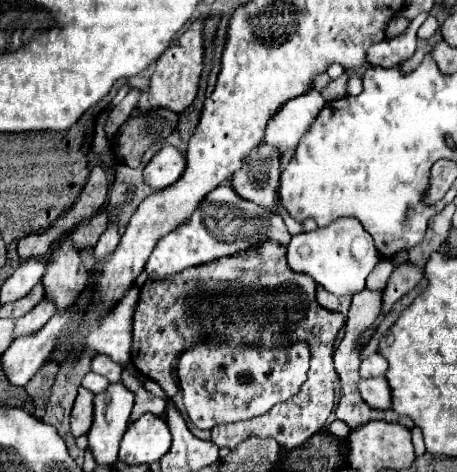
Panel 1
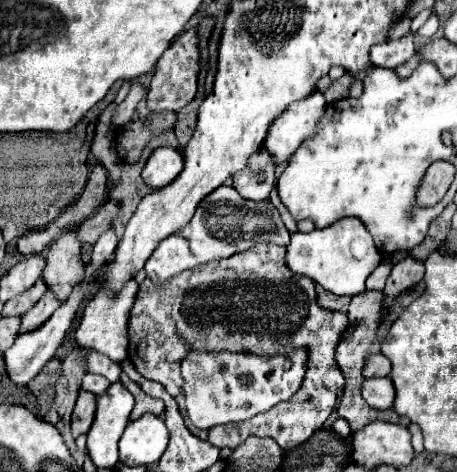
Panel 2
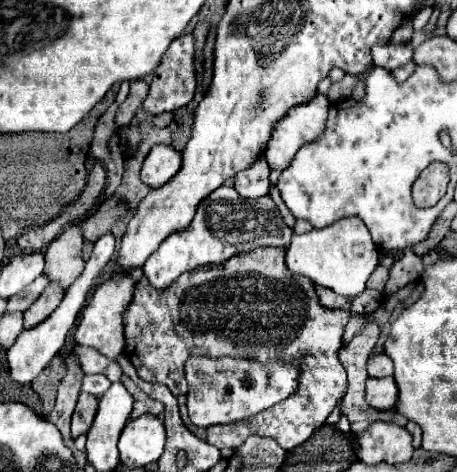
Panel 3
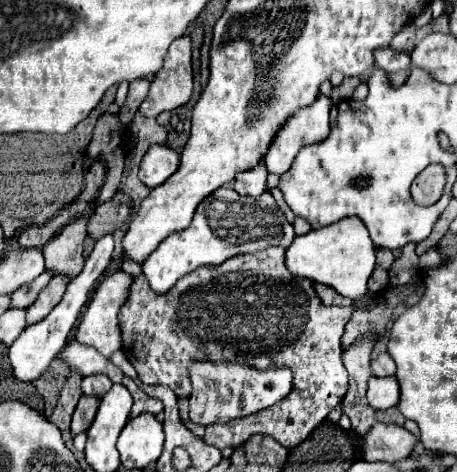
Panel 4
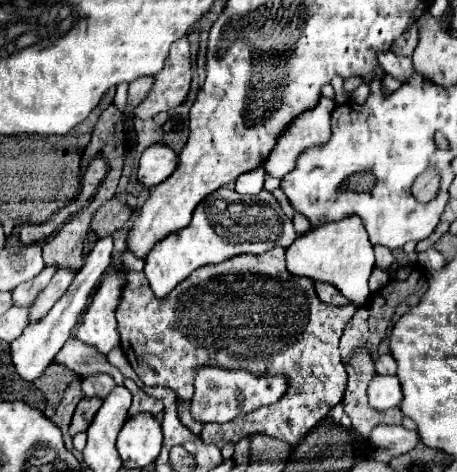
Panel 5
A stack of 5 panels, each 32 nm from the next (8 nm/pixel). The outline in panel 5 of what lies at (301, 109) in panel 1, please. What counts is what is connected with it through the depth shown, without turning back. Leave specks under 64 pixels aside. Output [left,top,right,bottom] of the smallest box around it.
[264,96,334,180]

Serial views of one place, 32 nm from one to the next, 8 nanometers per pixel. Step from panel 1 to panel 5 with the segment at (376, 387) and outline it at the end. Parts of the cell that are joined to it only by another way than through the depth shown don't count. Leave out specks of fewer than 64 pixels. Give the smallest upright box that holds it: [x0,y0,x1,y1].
[368,374,402,410]

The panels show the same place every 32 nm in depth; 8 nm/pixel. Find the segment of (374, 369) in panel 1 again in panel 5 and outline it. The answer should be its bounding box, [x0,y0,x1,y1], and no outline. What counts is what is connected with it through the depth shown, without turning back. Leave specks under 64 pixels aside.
[376,354,396,374]

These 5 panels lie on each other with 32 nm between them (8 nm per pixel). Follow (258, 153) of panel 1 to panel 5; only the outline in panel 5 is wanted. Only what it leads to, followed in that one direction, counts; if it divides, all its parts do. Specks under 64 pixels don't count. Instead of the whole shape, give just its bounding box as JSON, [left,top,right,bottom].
[236,166,266,196]

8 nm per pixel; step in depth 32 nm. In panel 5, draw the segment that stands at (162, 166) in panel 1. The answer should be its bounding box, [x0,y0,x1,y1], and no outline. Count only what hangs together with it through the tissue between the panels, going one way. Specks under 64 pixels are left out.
[138,142,178,188]

